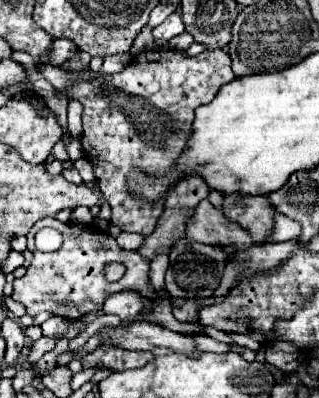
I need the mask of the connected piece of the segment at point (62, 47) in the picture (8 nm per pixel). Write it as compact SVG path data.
M54 40L54 46L52 46L52 60L40 60L44 64L64 64L68 62L72 56L76 56L80 50L76 44L72 44L70 40Z

